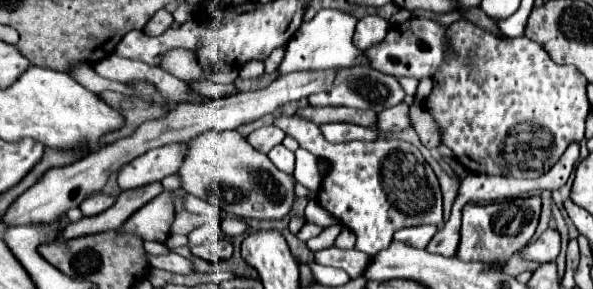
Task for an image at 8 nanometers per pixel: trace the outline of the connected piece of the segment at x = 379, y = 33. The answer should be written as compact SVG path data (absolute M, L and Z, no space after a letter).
M365 16L355 26L353 44L359 50L369 50L375 44L383 42L383 38L387 36L387 28L389 28L389 22L387 20L379 18L379 16Z

